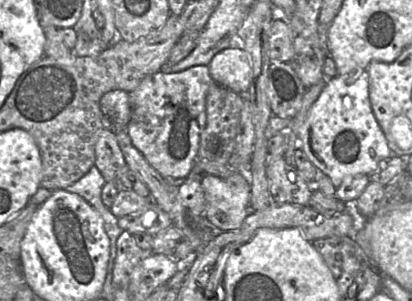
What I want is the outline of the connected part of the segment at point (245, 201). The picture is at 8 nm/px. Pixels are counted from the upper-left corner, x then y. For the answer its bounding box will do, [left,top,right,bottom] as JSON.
[201,175,251,231]

